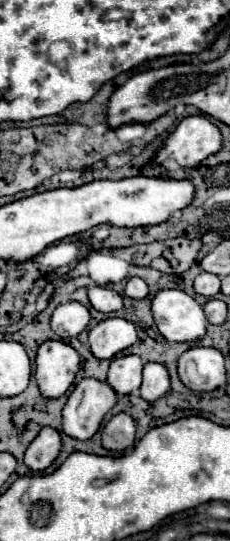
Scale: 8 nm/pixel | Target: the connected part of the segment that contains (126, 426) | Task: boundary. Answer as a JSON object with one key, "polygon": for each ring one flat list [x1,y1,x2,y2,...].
{"polygon":[[117,413,101,431,107,451,125,451,135,443,135,421,127,413]]}

